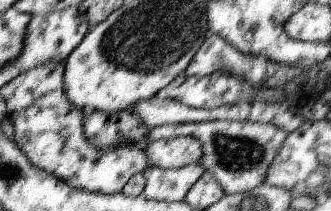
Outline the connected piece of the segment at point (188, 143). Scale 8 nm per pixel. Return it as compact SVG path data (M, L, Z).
M177 136L148 142L144 152L149 166L177 169L199 162L202 145L195 137Z

